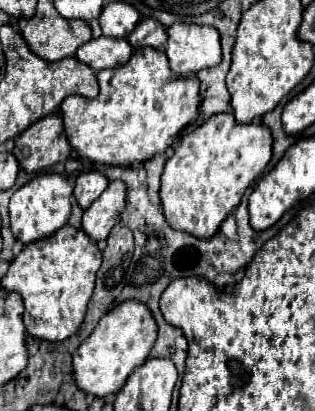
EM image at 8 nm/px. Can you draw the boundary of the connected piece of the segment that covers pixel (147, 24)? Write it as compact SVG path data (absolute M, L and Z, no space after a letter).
M142 18L142 22L138 22L138 26L130 32L128 42L132 44L132 48L158 48L162 50L166 46L166 28L154 20L154 18Z

